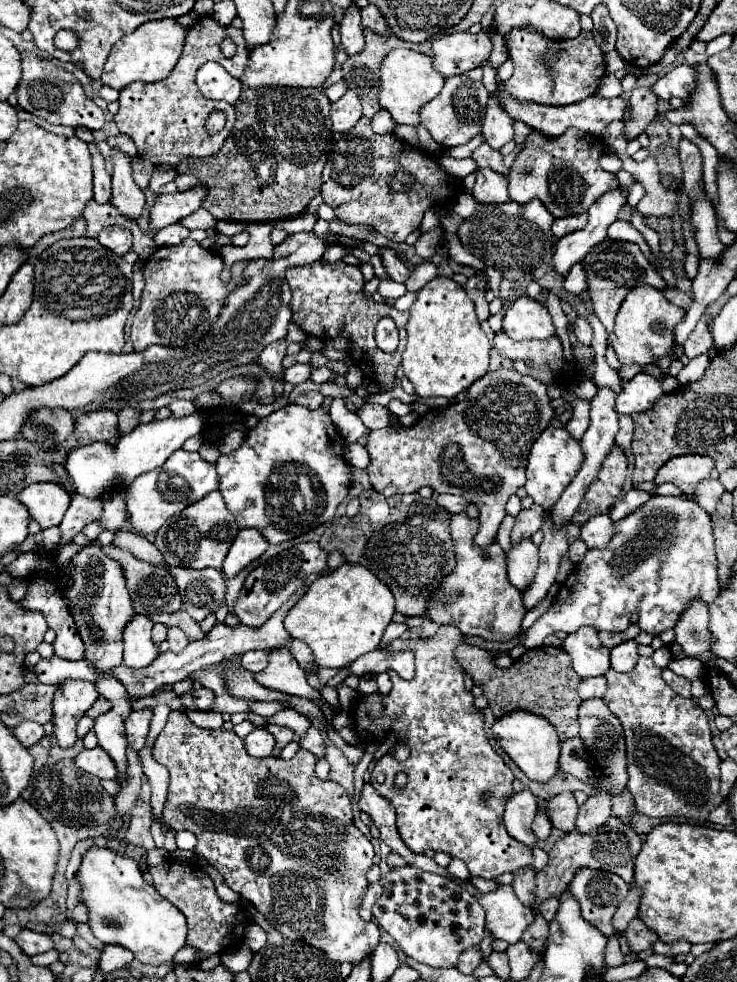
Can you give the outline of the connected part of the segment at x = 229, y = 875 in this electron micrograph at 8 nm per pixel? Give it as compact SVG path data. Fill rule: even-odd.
M171 712L167 718L165 728L161 730L161 734L155 740L153 746L153 758L169 768L171 774L171 784L169 784L169 796L167 796L167 804L165 804L165 822L169 824L169 828L173 830L189 830L197 836L197 846L195 852L209 862L211 866L215 866L219 870L219 874L223 876L225 884L241 894L245 900L249 900L257 912L261 912L269 924L281 932L281 936L287 936L289 940L301 940L307 944L313 944L315 948L321 948L329 960L333 962L349 962L349 964L357 964L365 958L369 958L377 944L379 944L379 926L375 922L365 922L359 916L359 906L361 906L361 898L367 892L367 870L373 866L373 844L367 836L363 836L355 824L353 824L353 814L351 814L351 800L347 796L347 792L337 784L337 782L327 782L327 780L319 780L315 776L315 756L309 750L299 750L291 760L283 760L283 758L253 758L245 752L245 740L241 736L237 736L235 732L225 732L225 730L211 730L211 728L199 728L195 726L187 716L183 716L183 712Z

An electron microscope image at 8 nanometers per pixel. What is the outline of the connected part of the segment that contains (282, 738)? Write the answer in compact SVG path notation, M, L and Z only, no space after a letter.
M267 724L267 730L269 730L269 732L275 736L275 740L277 740L277 750L275 750L273 756L279 756L281 750L283 750L283 746L293 740L293 730L287 728L287 726L277 726L277 724Z

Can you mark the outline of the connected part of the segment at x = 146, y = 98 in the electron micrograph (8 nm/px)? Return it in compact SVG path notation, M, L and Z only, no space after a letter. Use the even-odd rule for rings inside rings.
M203 16L199 18L191 28L187 28L187 38L185 38L185 48L183 54L173 68L173 72L153 84L129 84L121 96L119 96L119 112L115 114L115 124L117 128L131 136L137 152L143 160L149 160L155 166L169 164L177 168L177 164L185 158L205 158L213 156L219 152L223 146L225 138L229 136L233 122L235 122L235 108L233 104L225 100L209 100L205 98L199 88L195 86L195 72L199 66L203 66L209 60L215 60L221 64L231 76L241 76L245 72L245 64L249 58L247 44L243 40L243 34L239 28L233 26L221 26L213 16ZM229 38L235 42L237 52L233 58L225 58L221 52L221 42ZM211 110L223 110L227 114L227 124L221 132L217 134L207 134L205 132L205 120Z

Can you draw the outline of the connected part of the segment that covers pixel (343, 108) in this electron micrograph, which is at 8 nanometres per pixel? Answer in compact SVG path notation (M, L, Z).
M347 90L337 102L331 104L331 122L335 132L347 132L361 116L361 102L353 90Z

